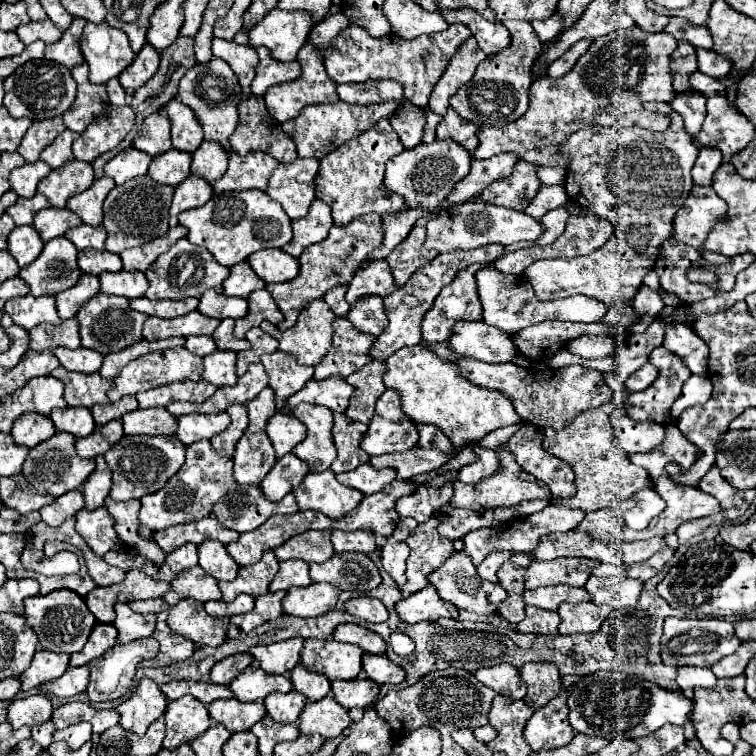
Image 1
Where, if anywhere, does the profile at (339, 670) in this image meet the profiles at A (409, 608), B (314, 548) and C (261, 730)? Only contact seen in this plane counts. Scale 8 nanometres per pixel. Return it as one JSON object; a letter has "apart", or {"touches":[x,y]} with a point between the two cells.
{"A":"apart","B":"apart","C":"apart"}

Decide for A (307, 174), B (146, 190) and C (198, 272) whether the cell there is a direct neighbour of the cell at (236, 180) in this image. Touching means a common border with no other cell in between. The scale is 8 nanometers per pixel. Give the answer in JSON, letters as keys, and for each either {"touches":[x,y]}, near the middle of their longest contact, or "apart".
{"A":{"touches":[270,175]},"B":"apart","C":"apart"}

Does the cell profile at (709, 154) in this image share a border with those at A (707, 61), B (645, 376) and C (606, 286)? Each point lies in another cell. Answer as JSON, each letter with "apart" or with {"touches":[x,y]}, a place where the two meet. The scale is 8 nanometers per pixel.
{"A":"apart","B":"apart","C":{"touches":[693,166]}}

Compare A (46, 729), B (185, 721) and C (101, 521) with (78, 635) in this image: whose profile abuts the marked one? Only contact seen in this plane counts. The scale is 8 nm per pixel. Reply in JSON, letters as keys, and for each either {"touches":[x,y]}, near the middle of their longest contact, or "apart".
{"A":"apart","B":"apart","C":"apart"}

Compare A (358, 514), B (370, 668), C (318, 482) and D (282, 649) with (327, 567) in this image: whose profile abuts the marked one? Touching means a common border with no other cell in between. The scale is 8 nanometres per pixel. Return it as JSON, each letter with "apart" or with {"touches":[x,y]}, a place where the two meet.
{"A":"apart","B":"apart","C":"apart","D":"apart"}

